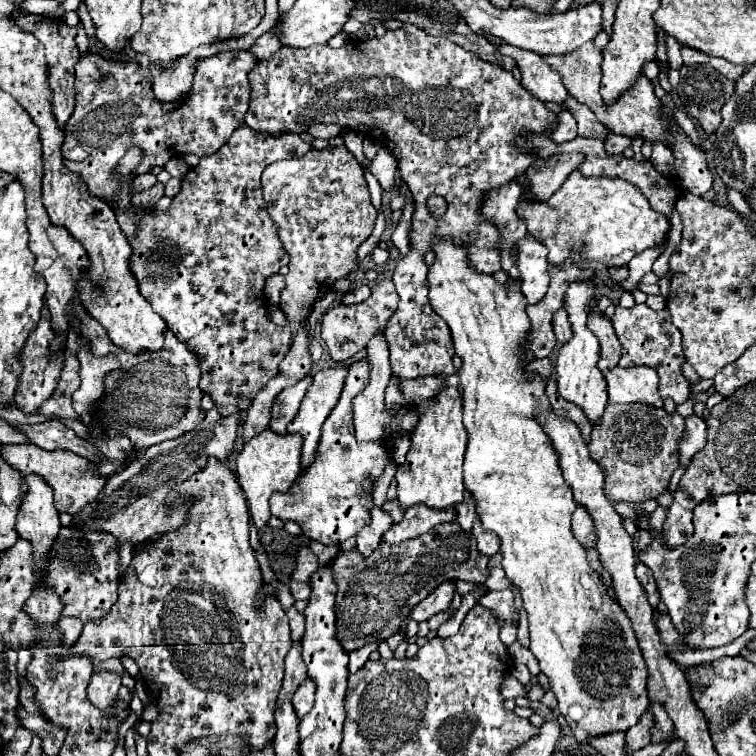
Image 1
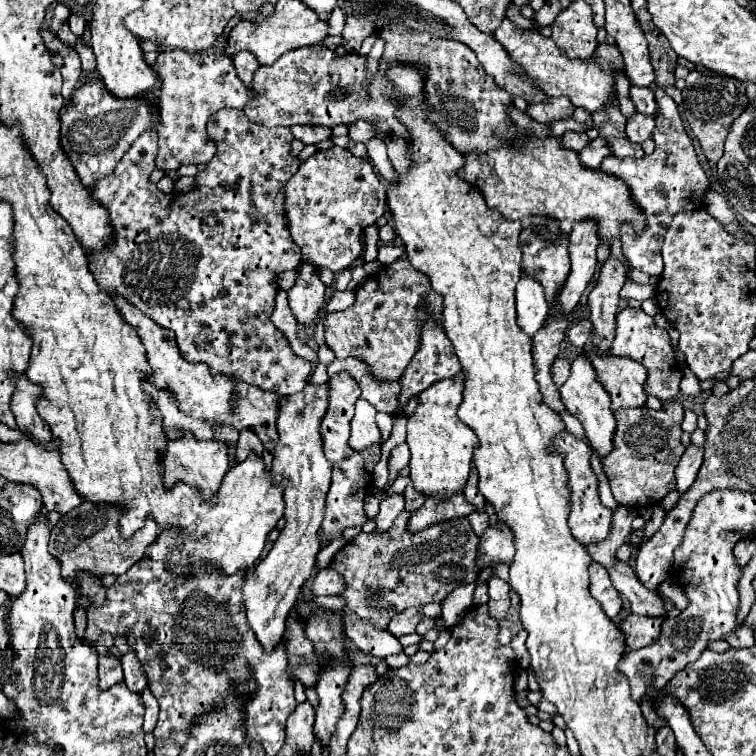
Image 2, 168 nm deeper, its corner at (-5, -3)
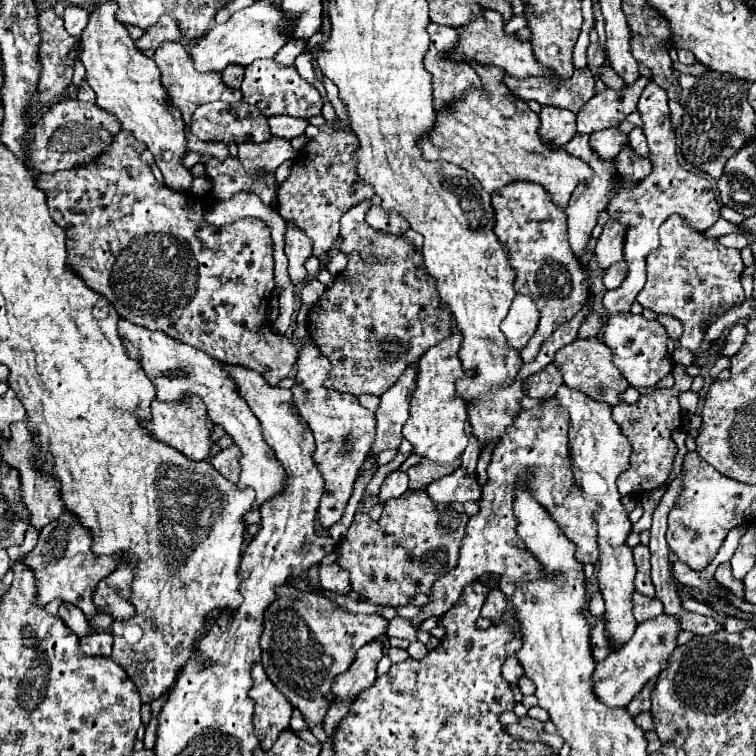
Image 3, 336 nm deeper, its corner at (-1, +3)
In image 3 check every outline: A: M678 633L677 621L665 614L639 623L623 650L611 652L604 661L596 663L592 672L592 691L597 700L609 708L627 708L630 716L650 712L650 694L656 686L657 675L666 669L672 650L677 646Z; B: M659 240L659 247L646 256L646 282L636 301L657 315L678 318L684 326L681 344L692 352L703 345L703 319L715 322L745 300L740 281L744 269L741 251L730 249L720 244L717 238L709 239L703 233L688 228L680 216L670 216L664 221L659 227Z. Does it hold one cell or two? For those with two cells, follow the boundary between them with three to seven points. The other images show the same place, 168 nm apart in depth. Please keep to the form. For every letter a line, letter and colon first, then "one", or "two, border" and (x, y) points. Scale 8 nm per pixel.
A: two, border (656, 678), (653, 677), (631, 699), (626, 705), (627, 707)
B: one

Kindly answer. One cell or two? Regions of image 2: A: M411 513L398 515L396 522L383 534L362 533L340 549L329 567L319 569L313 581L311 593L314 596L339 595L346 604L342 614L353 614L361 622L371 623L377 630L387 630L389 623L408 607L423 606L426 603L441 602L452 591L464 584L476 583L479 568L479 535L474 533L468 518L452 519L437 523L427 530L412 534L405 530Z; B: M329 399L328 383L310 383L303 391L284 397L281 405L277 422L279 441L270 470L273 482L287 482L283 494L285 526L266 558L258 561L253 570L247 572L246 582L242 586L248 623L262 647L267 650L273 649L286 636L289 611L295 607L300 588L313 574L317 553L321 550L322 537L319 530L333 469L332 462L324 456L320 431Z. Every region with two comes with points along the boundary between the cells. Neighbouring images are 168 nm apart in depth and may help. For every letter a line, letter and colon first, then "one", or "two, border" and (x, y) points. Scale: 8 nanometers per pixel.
A: two, border (329, 567), (331, 566), (342, 576), (343, 586), (339, 595)
B: one

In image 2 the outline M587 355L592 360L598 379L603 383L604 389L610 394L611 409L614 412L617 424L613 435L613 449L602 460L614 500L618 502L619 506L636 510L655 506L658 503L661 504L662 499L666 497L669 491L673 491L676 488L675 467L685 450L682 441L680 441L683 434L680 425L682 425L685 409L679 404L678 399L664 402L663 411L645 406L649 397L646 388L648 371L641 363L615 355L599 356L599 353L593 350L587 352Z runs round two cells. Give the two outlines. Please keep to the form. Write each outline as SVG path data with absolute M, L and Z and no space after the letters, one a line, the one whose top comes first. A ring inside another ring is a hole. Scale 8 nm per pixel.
M596 351L587 352L596 369L598 379L611 397L611 409L645 407L649 397L647 392L648 371L641 363L615 356L599 356Z
M678 399L663 403L663 411L650 407L622 408L614 412L616 430L613 449L603 457L614 500L619 506L640 509L661 504L669 491L676 488L675 467L684 453L680 441L685 409Z

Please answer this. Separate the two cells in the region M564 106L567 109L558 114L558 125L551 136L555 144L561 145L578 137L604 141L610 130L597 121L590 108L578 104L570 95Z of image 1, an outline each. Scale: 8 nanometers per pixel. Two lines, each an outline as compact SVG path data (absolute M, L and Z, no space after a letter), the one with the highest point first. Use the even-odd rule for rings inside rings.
M568 96L564 106L571 111L578 124L578 137L595 138L604 141L610 130L597 121L597 117L590 108L578 104L572 96Z
M568 109L558 114L558 125L556 131L552 133L551 139L555 144L564 144L578 138L578 124L571 111Z

